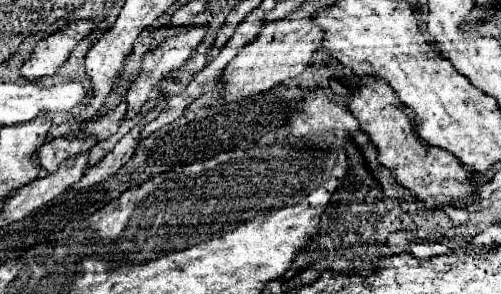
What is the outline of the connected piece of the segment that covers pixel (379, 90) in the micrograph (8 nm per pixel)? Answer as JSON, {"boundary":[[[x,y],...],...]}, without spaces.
{"boundary":[[[372,76],[366,78],[362,90],[356,98],[352,98],[348,108],[360,122],[360,128],[378,148],[378,162],[394,172],[396,182],[406,186],[416,198],[424,200],[428,208],[450,204],[454,200],[468,200],[472,190],[466,182],[462,164],[454,158],[454,154],[438,146],[426,146],[426,142],[418,138],[418,122],[414,120],[414,112],[406,110],[406,106],[398,102],[398,96],[386,82]]]}

